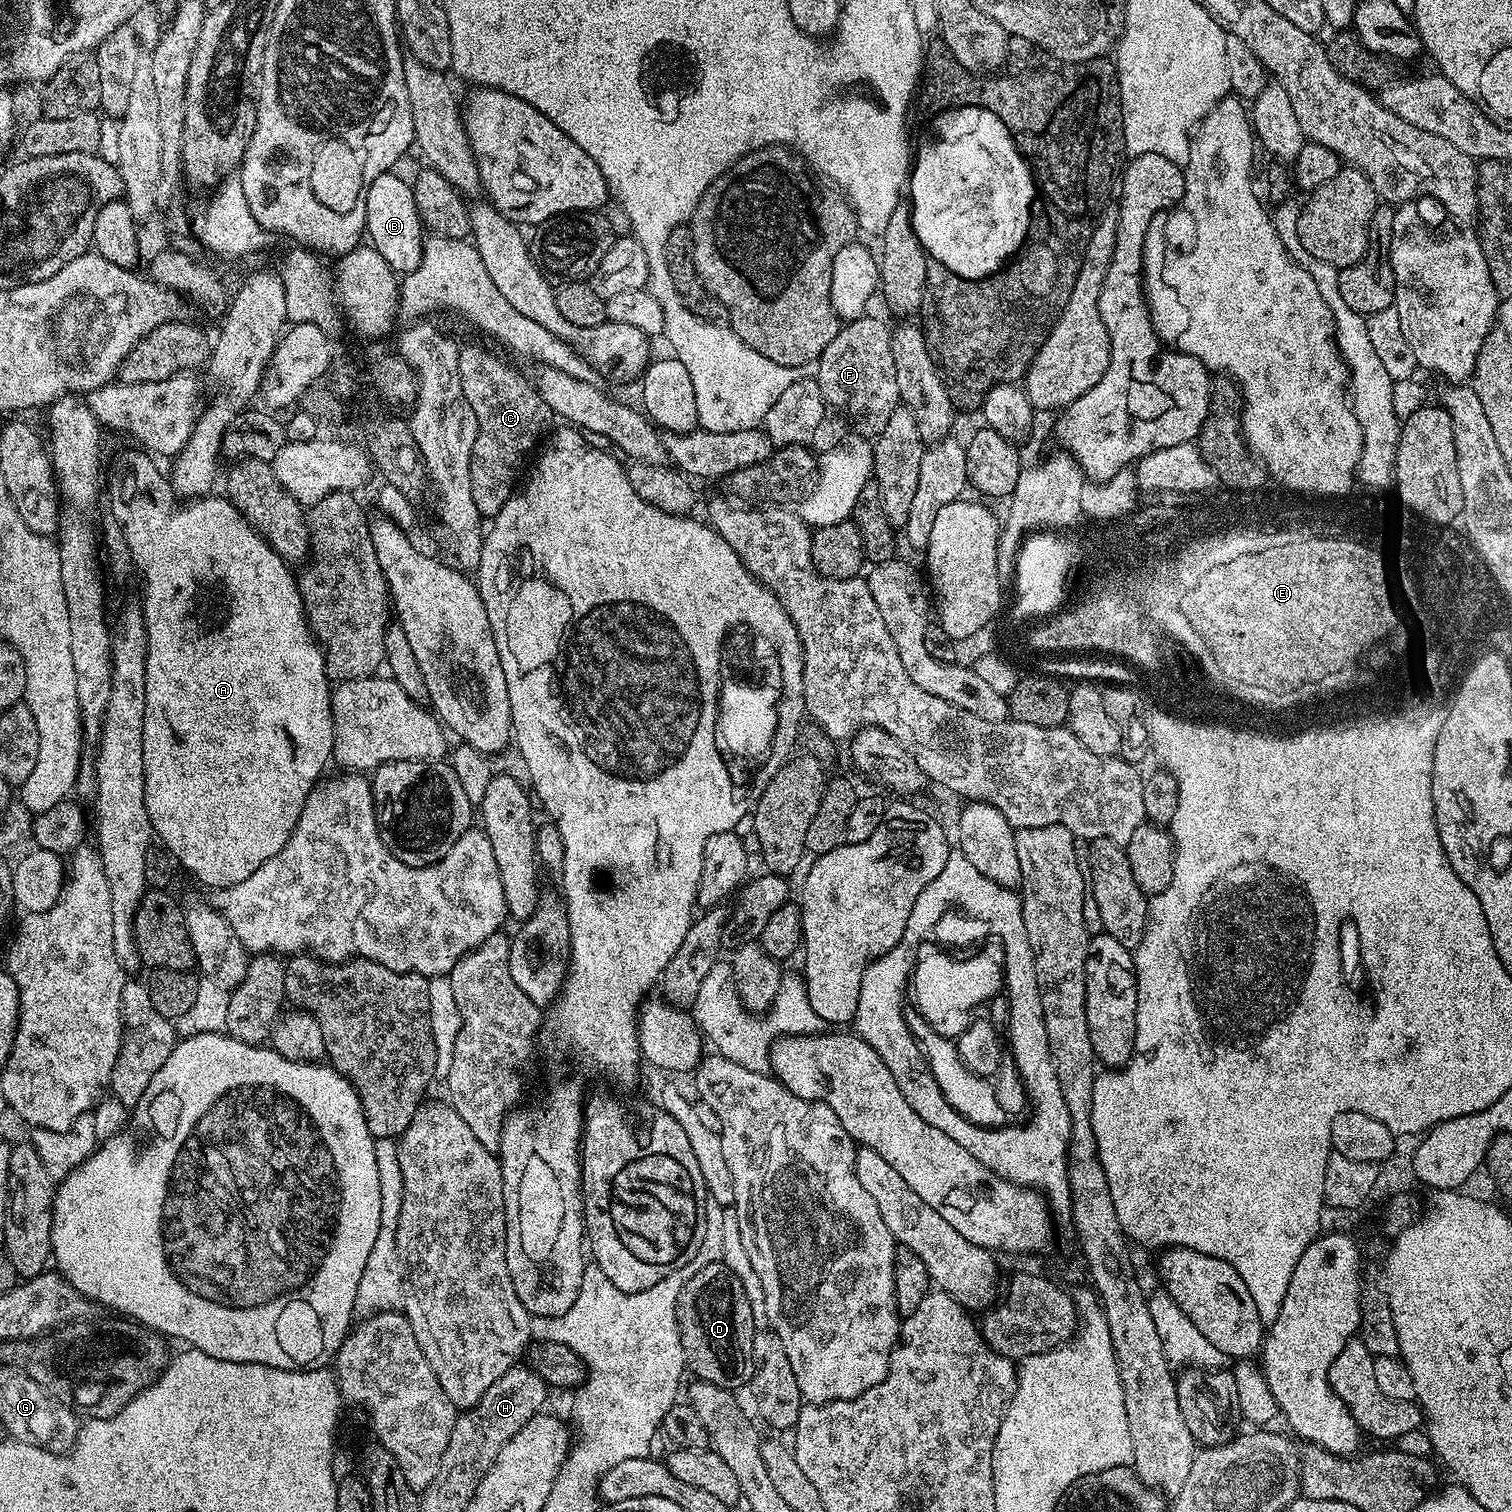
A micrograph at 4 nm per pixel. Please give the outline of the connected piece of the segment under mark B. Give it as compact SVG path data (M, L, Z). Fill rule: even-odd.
M395 171L384 172L374 182L366 194L366 222L364 230L367 243L391 266L397 274L407 274L418 270L424 257L426 229L420 222L420 215L412 197L412 185L406 179L396 176Z

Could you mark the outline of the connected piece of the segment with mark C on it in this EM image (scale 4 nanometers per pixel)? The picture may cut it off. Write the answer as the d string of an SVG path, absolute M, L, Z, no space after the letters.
M476 344L460 348L458 374L462 378L462 394L466 394L466 402L470 402L470 410L474 410L474 418L478 422L474 450L470 454L470 486L474 506L478 506L481 517L495 518L514 495L516 475L528 451L540 439L540 443L545 439L549 431L548 423L553 423L554 417L550 406L542 402L539 392L529 381L527 384L494 353Z

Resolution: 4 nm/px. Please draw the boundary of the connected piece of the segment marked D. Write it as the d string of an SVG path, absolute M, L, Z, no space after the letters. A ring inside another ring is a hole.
M723 1262L698 1270L682 1290L676 1307L684 1362L697 1381L729 1390L751 1385L754 1374L752 1339L758 1322L752 1313L750 1298L742 1290L742 1282Z

